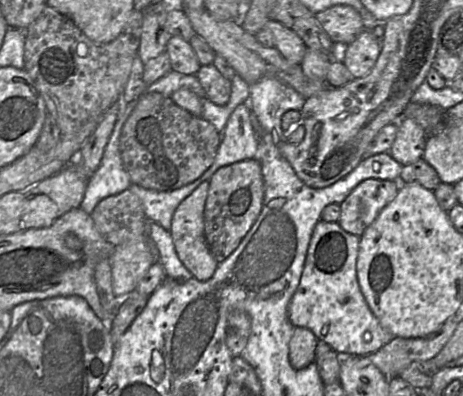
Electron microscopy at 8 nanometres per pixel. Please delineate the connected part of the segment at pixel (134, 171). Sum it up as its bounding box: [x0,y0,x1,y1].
[120,92,221,191]

